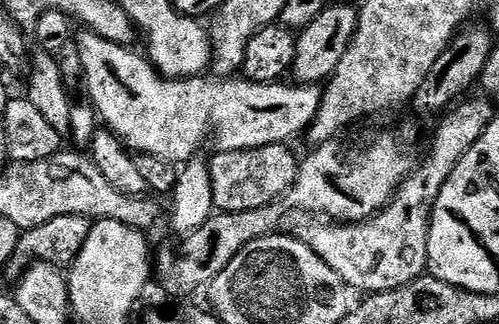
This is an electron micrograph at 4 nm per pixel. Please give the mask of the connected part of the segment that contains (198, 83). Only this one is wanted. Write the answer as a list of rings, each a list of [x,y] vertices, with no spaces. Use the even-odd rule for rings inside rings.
[[[81,32],[85,34],[81,34],[78,36],[76,35],[75,44],[77,40],[77,58],[81,61],[81,66],[85,69],[85,90],[89,93],[88,101],[91,103],[94,110],[97,111],[100,121],[104,123],[108,129],[112,130],[114,134],[117,135],[118,138],[121,139],[122,142],[125,143],[126,147],[130,151],[136,152],[137,154],[150,154],[151,156],[159,156],[163,160],[167,160],[168,162],[172,162],[174,164],[184,164],[189,161],[190,158],[194,157],[198,153],[197,150],[200,148],[201,145],[204,144],[205,141],[208,140],[209,134],[221,134],[221,146],[220,149],[225,152],[234,152],[233,150],[257,150],[256,152],[264,151],[266,146],[275,146],[278,144],[285,144],[288,143],[290,140],[288,138],[293,138],[296,136],[297,133],[308,131],[309,127],[313,125],[313,117],[317,114],[318,107],[321,106],[321,95],[323,93],[322,87],[317,84],[292,84],[293,86],[288,86],[288,81],[285,80],[278,80],[275,82],[249,82],[244,76],[234,76],[231,78],[223,78],[218,80],[216,77],[213,76],[194,76],[192,78],[164,78],[162,74],[157,73],[157,69],[153,67],[152,62],[149,61],[148,57],[144,53],[136,54],[136,49],[130,48],[128,46],[120,46],[117,42],[112,42],[111,40],[107,40],[104,34],[98,34],[96,32]]]

